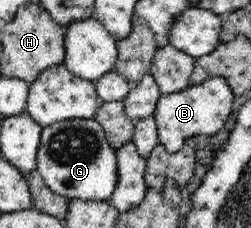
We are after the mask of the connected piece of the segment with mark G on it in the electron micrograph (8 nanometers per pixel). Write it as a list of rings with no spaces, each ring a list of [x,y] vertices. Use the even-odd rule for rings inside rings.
[[[95,118],[58,121],[42,129],[36,171],[50,190],[64,198],[110,201],[118,184],[115,150]]]

